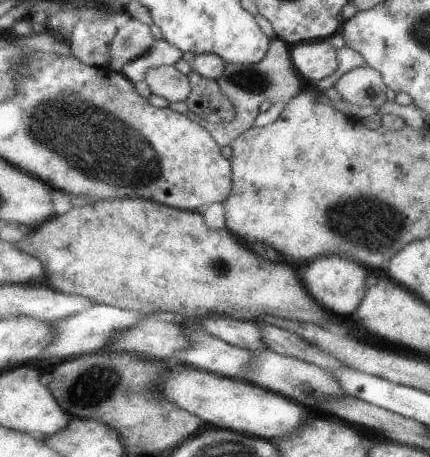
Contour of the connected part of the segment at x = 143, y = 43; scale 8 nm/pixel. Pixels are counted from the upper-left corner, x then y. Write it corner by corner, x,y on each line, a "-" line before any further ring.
130,18
114,33
114,38
108,46
109,67
119,72
120,66
141,57
155,40
149,31
149,22

